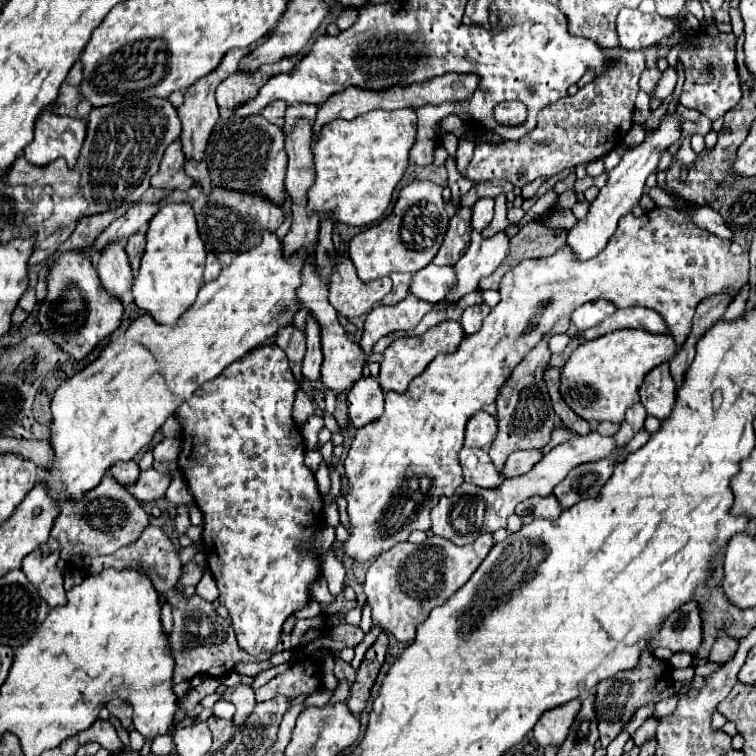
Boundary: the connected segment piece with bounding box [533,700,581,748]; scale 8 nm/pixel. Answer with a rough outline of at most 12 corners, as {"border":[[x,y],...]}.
{"border":[[571,700],[541,716],[533,728],[535,742],[561,746],[579,712]]}

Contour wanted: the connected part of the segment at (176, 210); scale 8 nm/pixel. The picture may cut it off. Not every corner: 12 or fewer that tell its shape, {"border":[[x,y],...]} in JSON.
{"border":[[189,202],[149,222],[139,308],[173,324],[197,298],[205,246]]}

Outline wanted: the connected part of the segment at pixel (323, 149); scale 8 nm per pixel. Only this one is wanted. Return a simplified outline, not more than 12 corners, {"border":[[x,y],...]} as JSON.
{"border":[[373,110],[313,142],[309,212],[379,220],[417,114]]}

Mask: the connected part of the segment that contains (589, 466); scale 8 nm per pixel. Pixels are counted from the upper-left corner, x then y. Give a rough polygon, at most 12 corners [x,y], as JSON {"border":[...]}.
{"border":[[617,460],[579,464],[553,490],[563,508],[597,496]]}

